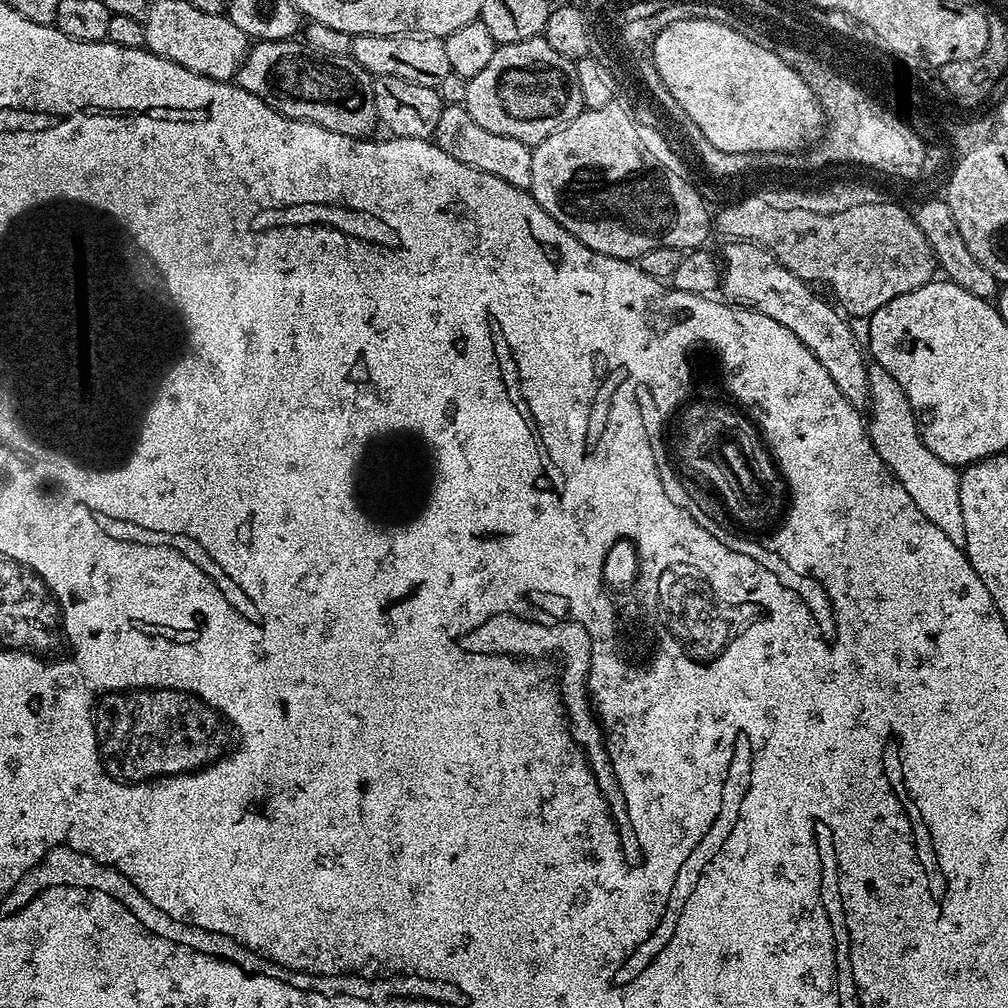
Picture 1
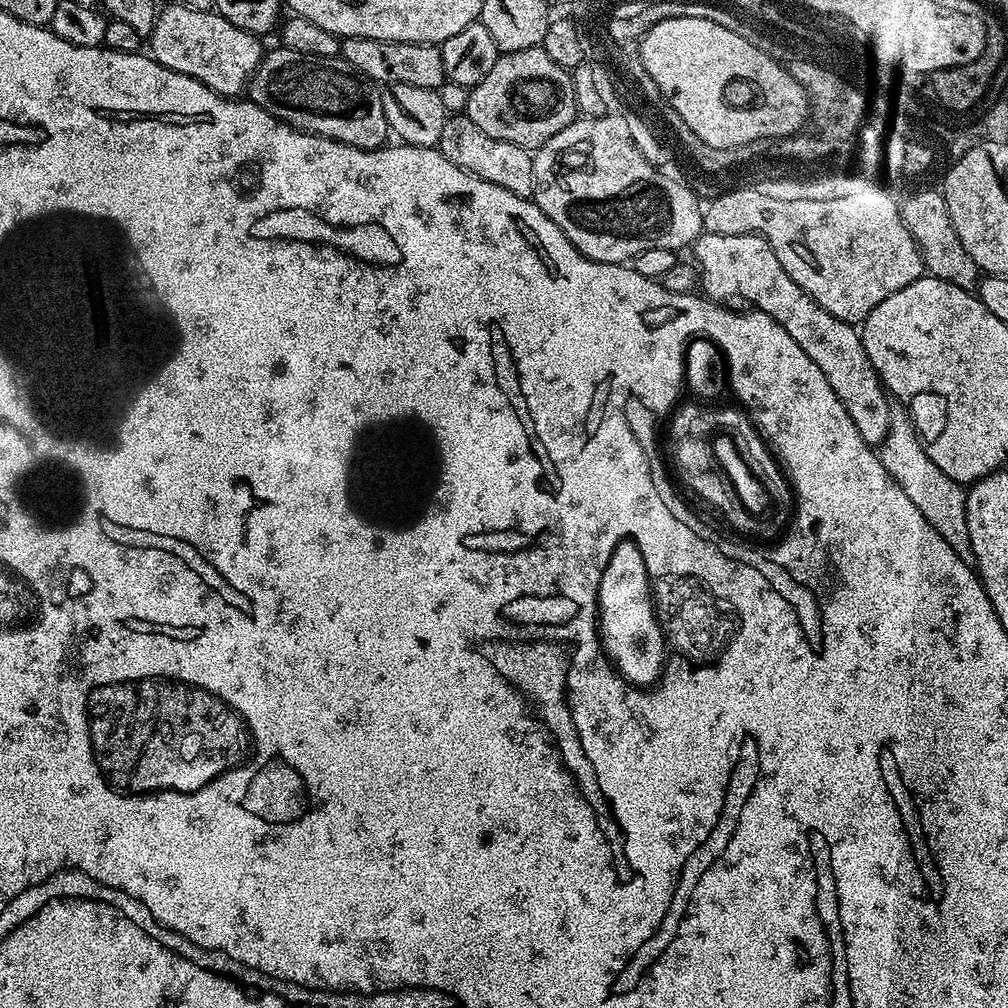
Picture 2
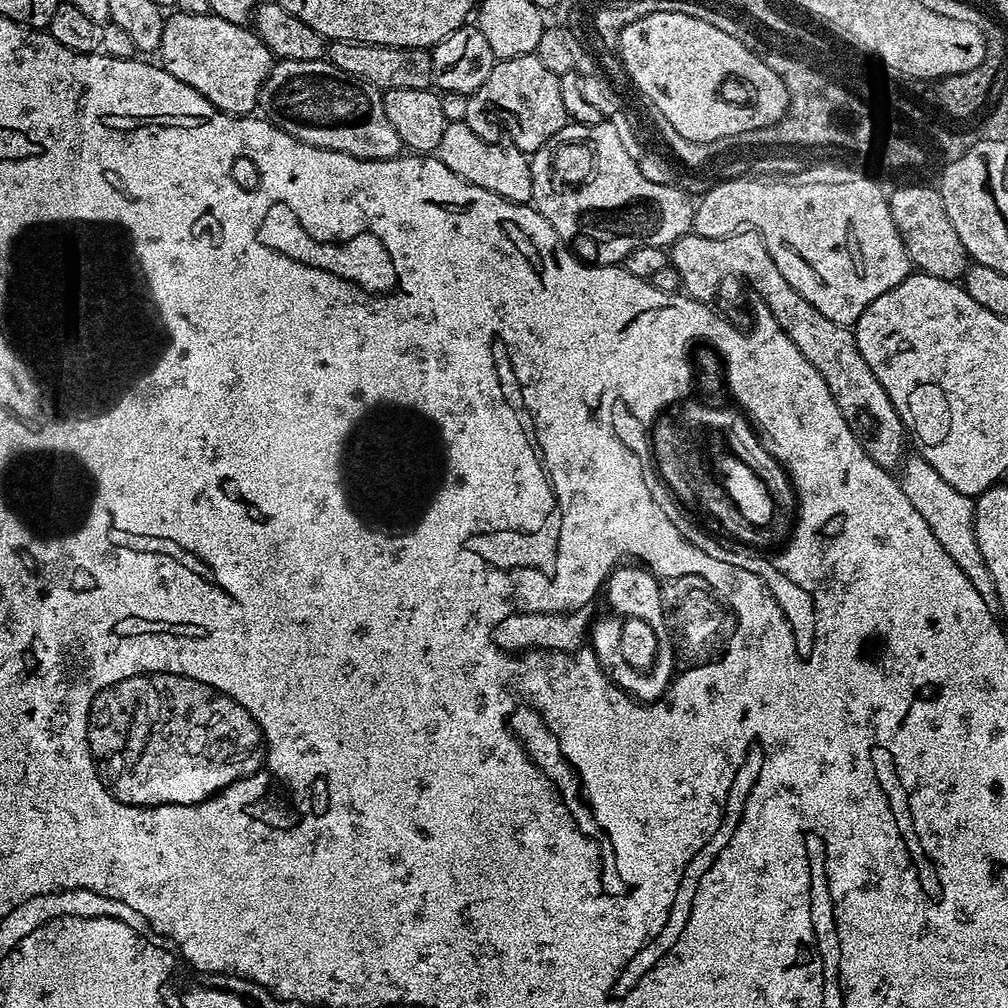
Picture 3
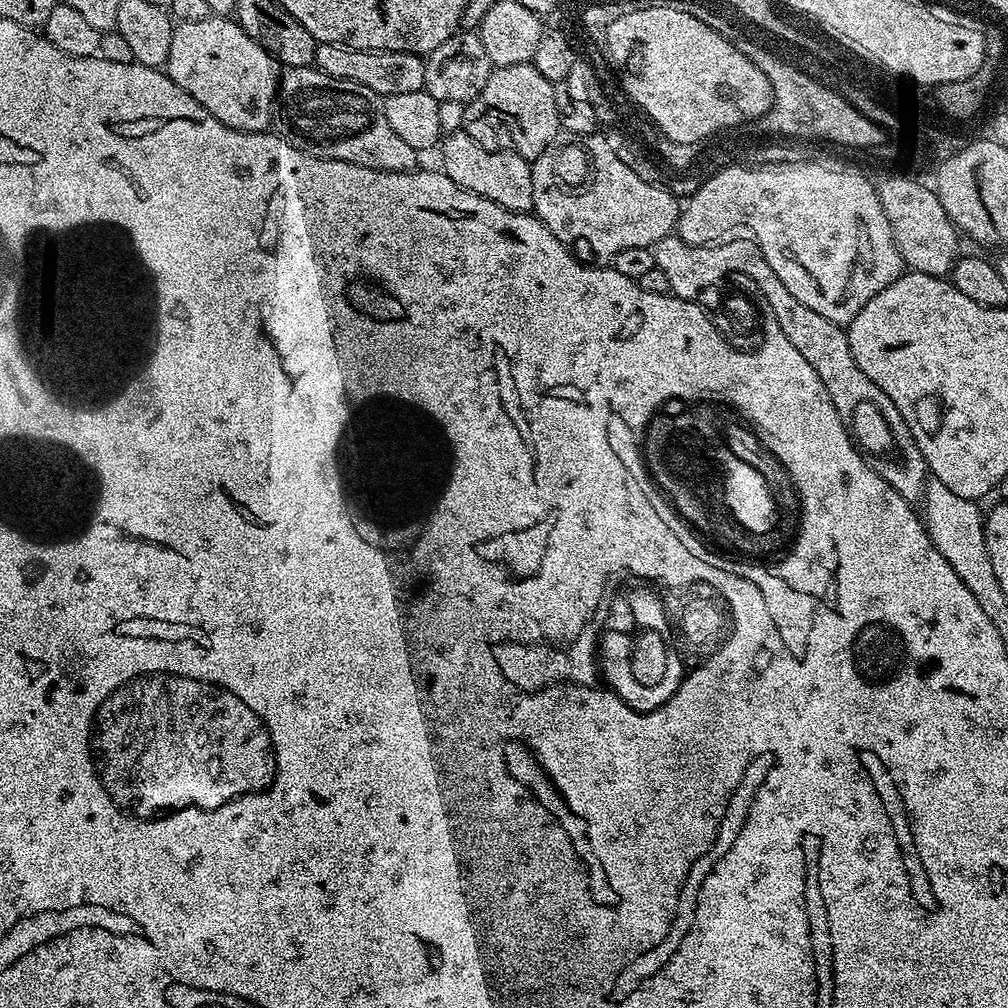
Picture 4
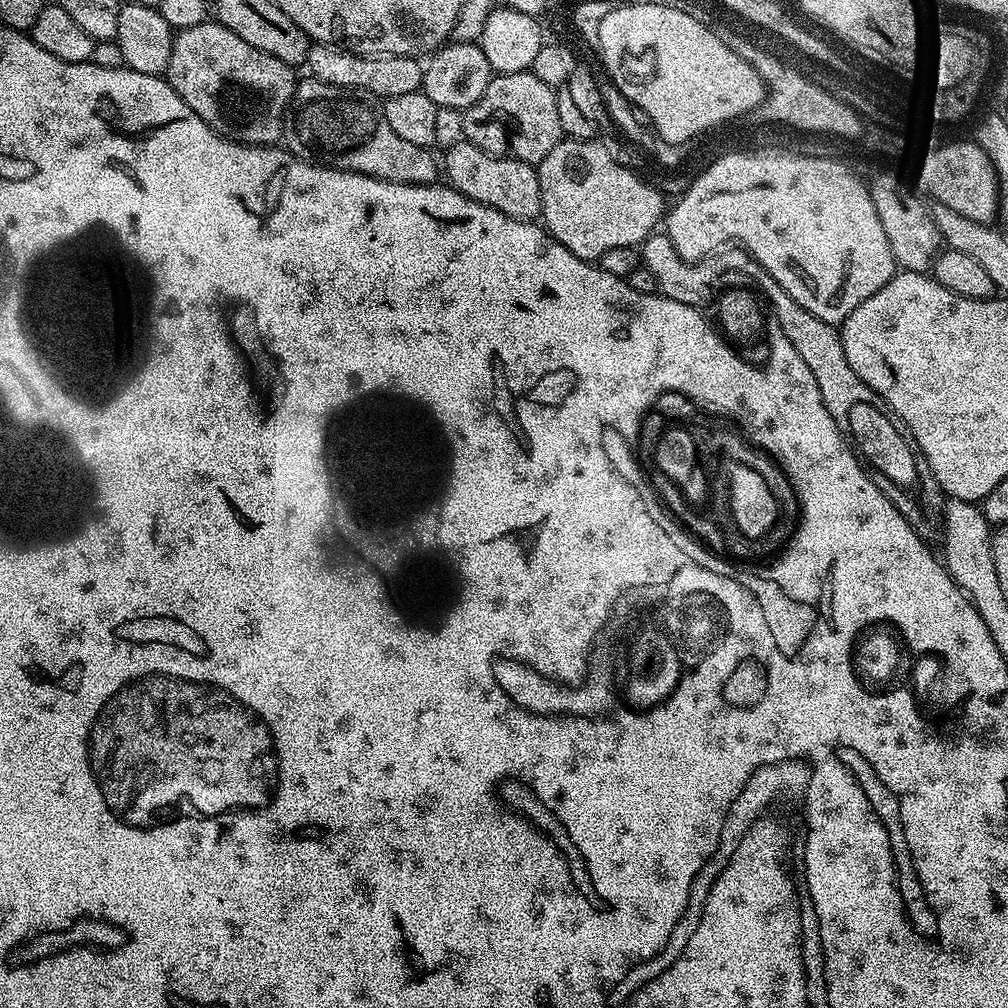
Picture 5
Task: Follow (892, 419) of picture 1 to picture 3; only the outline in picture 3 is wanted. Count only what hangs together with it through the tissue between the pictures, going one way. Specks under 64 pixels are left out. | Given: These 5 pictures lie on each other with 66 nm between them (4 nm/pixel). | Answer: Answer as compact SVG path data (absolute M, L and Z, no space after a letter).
M912 454L912 457L905 459L902 464L904 473L899 473L900 489L910 498L914 510L926 518L926 526L934 530L934 538L942 542L942 550L954 558L954 563L966 578L970 578L970 586L982 594L982 602L994 613L1000 611L1000 599L994 586L994 578L990 578L990 566L986 566L986 558L982 558L982 550L978 550L978 538L974 530L974 514L976 505L973 497L962 494L950 486L950 482L942 479L942 474L930 466L930 462L923 460L919 454Z

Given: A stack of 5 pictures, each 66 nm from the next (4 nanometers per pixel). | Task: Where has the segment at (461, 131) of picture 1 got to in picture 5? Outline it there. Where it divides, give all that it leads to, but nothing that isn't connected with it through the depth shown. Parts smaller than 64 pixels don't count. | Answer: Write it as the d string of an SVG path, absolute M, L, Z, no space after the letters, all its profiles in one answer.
M467 138L450 146L442 156L442 172L448 175L447 183L479 204L490 206L515 220L535 221L540 216L542 190L540 173L533 165L513 158L511 155L492 156L483 152Z

